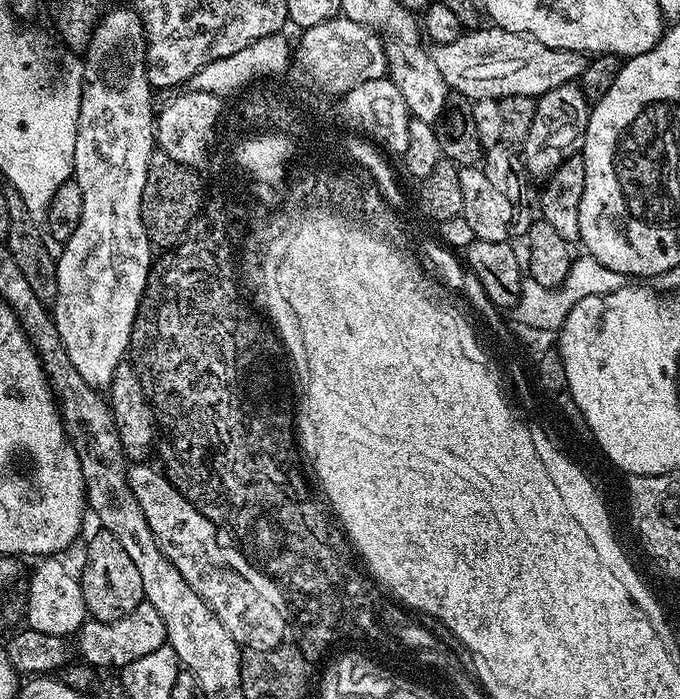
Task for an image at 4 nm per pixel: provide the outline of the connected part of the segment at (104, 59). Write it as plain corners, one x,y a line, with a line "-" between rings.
131,10
114,12
101,19
92,30
86,49
89,64
82,68
82,97
80,121
74,146
72,171
82,190
82,218
78,230
63,241
56,260
57,295
50,308
57,332
63,344
63,355
72,365
76,376
85,380
87,387
97,390
101,384
111,384
116,367
125,359
132,342
132,323
148,281
154,248
144,229
140,207
142,190
146,186
148,166
154,160
153,89
146,75
146,41
139,16

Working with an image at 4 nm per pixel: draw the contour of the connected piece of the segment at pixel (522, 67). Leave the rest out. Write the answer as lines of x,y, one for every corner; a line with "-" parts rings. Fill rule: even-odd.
484,26
461,34
449,44
437,44
431,49
430,57
436,67
436,74
448,83
449,89
460,92
473,102
499,102
505,96
537,98
552,87
579,77
582,71
580,64
572,64
574,56
571,51
546,48
531,36
522,36
519,32
508,32
495,26
-
476,48
480,48
480,60
476,60

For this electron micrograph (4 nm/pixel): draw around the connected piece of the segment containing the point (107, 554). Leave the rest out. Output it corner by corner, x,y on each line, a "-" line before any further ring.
101,529
93,533
89,540
91,541
86,550
86,562
79,577
80,589
83,592
83,600
86,602
89,617
106,622
121,620
122,617
132,613
144,599
142,576
138,571
138,566
135,566
134,562
131,561
130,554
123,549
122,542
118,541
112,532

